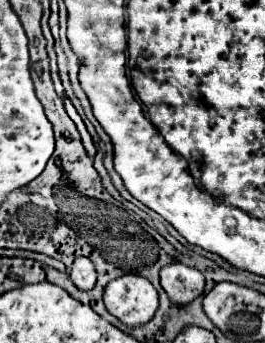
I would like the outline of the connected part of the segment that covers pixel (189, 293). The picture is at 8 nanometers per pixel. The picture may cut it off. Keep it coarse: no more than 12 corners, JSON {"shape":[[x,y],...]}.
{"shape":[[177,262],[163,266],[161,286],[179,306],[203,294],[205,276]]}

